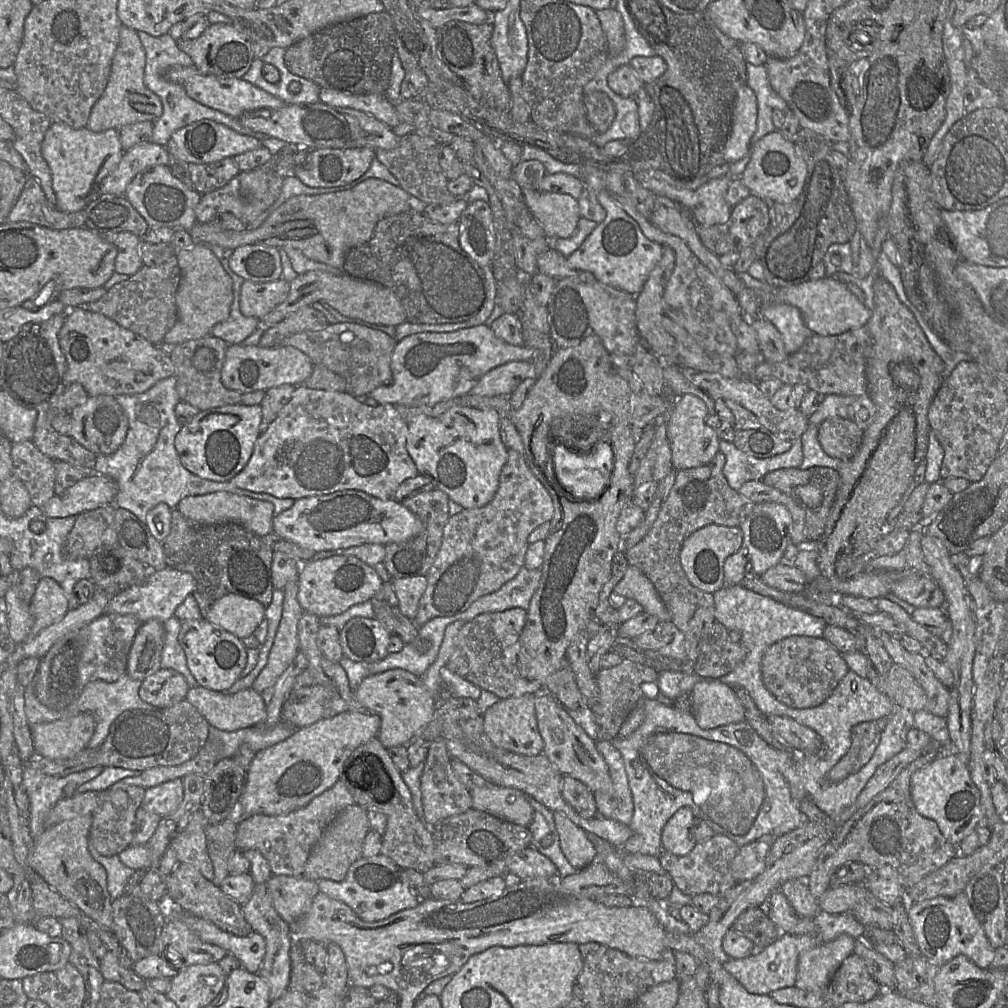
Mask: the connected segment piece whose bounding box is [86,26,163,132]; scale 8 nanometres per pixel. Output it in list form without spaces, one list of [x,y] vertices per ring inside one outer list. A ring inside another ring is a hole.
[[[122,26],[119,44],[112,58],[107,86],[90,112],[86,126],[89,130],[103,132],[108,129],[120,129],[141,121],[154,122],[160,118],[163,113],[163,104],[160,97],[144,84],[145,65],[145,49],[137,31]]]

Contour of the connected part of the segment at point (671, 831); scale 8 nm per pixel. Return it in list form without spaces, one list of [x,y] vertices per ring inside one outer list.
[[[682,807],[677,810],[662,830],[663,851],[676,856],[685,856],[691,852],[697,843],[693,833],[694,820],[691,808]]]

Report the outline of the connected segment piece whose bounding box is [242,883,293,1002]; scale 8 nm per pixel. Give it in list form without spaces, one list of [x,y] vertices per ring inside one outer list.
[[[266,883],[255,885],[251,897],[242,904],[242,911],[253,931],[262,935],[266,941],[266,954],[258,974],[268,983],[270,1001],[273,1002],[287,991],[290,982],[290,952],[293,946],[291,926],[273,907]]]

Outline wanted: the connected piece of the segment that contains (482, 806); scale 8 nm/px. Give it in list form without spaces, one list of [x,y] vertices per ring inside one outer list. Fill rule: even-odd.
[[[489,783],[470,790],[470,793],[474,809],[525,827],[533,820],[535,810],[527,796],[518,789]]]

